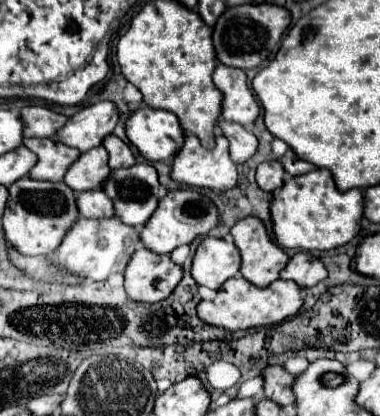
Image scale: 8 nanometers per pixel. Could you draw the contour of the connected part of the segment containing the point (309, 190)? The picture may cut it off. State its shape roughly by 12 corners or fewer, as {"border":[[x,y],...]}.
{"border":[[328,169],[290,177],[270,205],[282,247],[328,251],[362,227],[364,195]]}

